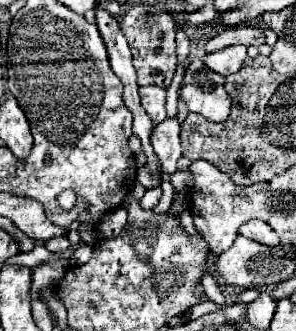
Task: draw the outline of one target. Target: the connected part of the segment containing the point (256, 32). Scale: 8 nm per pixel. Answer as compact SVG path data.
M239 26L239 28L229 28L219 32L217 36L209 38L205 44L207 52L215 52L233 44L243 44L243 46L261 46L265 44L265 34L257 26Z

